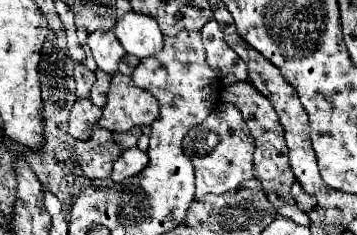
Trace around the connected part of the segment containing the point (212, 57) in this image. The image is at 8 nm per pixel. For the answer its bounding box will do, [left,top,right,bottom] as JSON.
[200,21,248,87]

